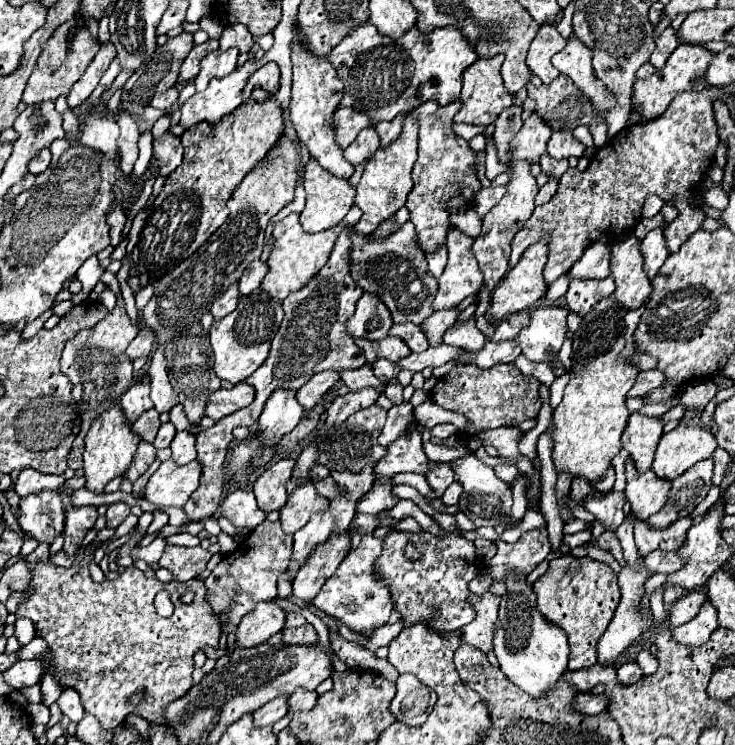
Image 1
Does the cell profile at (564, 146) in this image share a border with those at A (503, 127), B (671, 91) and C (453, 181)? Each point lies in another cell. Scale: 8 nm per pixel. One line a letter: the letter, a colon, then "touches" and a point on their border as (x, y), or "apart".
A: apart
B: apart
C: apart

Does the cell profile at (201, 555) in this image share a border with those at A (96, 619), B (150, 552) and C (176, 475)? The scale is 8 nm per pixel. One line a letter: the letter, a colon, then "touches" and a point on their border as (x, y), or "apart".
A: touches (184, 581)
B: touches (161, 553)
C: apart

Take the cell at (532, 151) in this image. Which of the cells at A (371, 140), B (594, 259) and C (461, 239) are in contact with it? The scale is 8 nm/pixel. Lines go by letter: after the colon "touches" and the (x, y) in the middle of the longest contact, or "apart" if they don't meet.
A: apart
B: apart
C: apart

